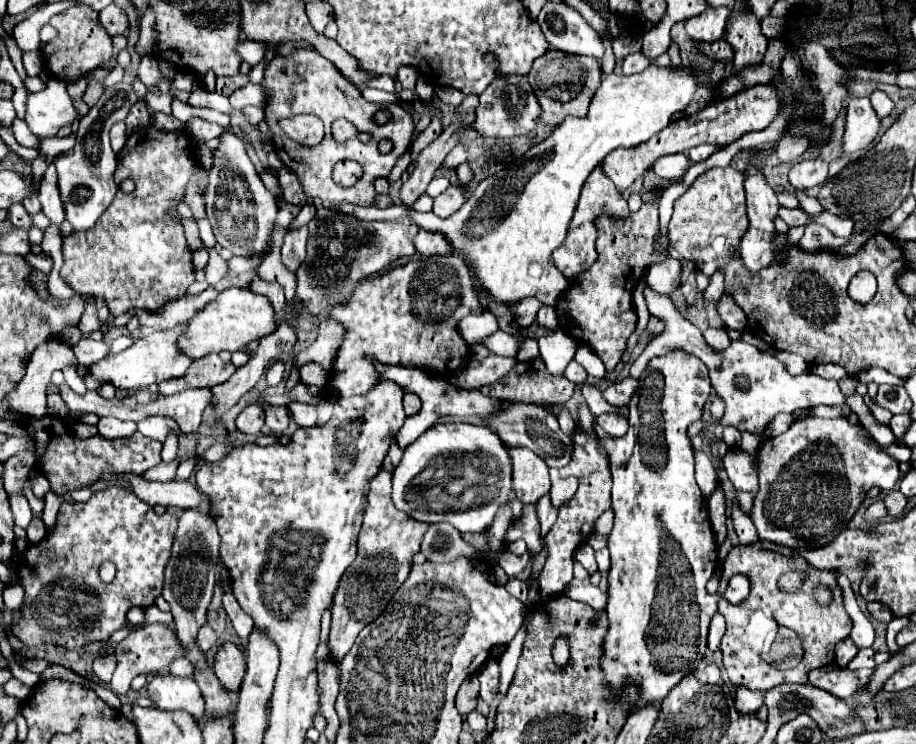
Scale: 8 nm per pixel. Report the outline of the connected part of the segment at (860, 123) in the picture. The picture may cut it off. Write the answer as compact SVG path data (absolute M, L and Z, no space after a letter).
M851 98L845 112L843 152L853 154L867 148L879 132L879 118L871 108L869 98Z

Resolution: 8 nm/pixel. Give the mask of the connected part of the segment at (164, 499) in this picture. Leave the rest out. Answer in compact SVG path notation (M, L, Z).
M125 474L129 480L133 494L143 502L155 506L177 506L177 508L193 508L203 502L203 494L191 482L149 482L135 474Z

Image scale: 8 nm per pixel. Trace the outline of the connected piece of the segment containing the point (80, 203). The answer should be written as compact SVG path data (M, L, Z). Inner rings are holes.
M119 82L115 86L109 86L101 96L101 100L81 120L73 154L63 156L55 162L57 176L59 176L57 186L65 208L65 220L71 224L73 232L85 232L93 228L99 216L105 212L105 208L113 202L117 194L117 184L115 184L117 154L111 150L111 144L109 144L109 128L113 126L113 122L125 120L129 108L139 100L141 98L135 94L131 84Z

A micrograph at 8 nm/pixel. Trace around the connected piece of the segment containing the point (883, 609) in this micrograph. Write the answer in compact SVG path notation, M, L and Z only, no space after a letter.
M867 602L867 610L873 618L877 618L881 622L891 622L893 620L893 614L889 612L889 606L885 606L881 602Z

